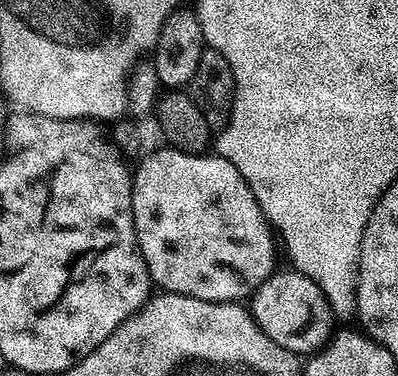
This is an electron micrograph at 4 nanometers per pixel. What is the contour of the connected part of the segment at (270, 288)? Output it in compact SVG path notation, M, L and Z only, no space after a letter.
M296 270L281 271L274 271L253 293L251 315L269 337L279 342L279 346L298 354L312 354L324 348L334 335L334 314L323 290L318 284L311 282L311 278Z

